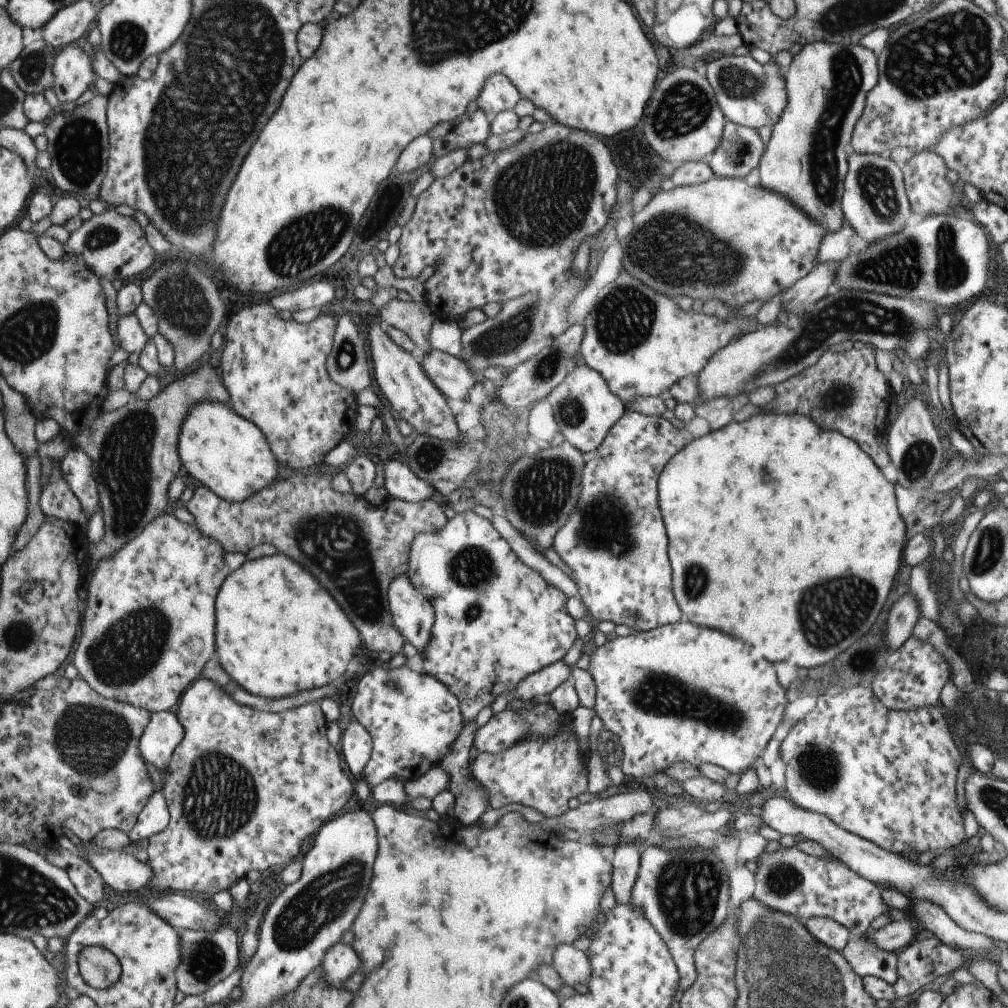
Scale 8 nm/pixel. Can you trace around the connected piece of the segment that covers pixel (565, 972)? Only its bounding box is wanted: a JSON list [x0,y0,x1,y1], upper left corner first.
[551,944,592,987]

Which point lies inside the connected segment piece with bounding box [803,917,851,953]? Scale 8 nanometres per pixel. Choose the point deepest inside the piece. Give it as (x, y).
(825, 931)

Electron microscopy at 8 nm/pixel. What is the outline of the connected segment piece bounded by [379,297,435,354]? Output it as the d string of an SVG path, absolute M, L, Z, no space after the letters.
M391 298L379 308L379 316L383 326L402 330L423 354L429 350L428 334L435 318L424 301Z

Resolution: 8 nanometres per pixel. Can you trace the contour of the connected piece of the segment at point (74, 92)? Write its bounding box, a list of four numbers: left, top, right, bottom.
[52,42,98,103]

